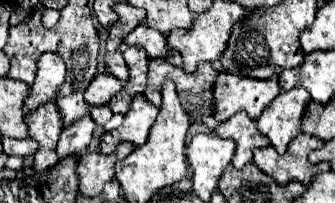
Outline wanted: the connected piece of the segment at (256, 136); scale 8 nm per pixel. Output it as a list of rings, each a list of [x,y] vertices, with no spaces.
[[[237,112],[235,116],[231,116],[229,120],[221,122],[215,128],[215,134],[219,134],[221,138],[231,138],[237,144],[235,156],[231,160],[231,164],[235,168],[243,168],[247,162],[251,162],[253,158],[253,150],[255,148],[263,148],[269,146],[267,136],[263,136],[257,126],[255,120],[251,120],[247,116],[247,112]]]

